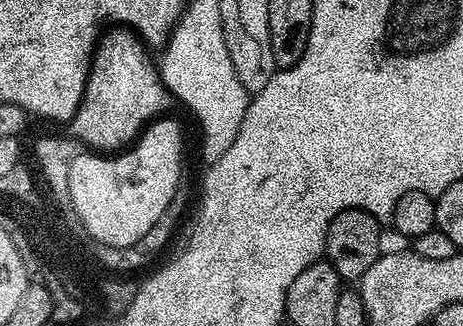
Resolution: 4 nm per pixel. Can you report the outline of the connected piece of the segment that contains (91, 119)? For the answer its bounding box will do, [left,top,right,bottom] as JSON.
[69,28,169,152]

